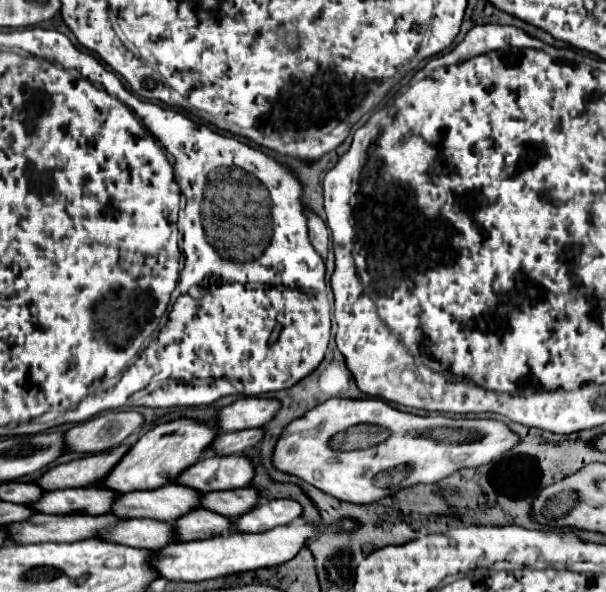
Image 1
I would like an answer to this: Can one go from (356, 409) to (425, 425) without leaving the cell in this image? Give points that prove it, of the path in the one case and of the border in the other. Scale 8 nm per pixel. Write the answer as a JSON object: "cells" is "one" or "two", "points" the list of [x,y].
{"cells":"one","points":[[388,416]]}

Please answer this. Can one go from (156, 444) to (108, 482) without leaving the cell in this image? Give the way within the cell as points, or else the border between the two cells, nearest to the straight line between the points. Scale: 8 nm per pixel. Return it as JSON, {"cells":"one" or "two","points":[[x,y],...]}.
{"cells":"one","points":[[147,461]]}

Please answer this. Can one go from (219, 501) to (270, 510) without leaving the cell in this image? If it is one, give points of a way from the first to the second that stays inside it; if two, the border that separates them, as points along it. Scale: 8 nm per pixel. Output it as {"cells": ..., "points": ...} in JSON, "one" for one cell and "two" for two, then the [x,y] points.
{"cells":"two","points":[[233,521],[238,516],[243,516],[252,508],[255,508],[262,500]]}

